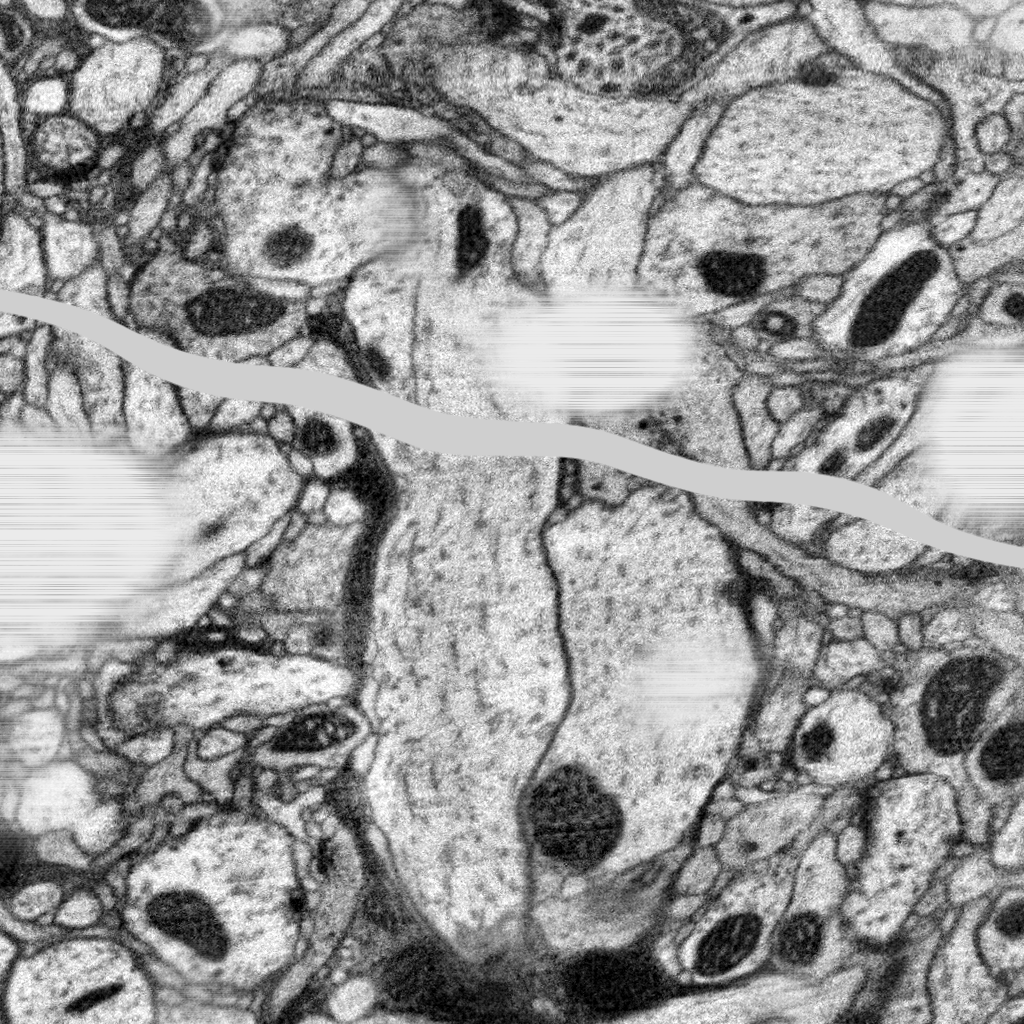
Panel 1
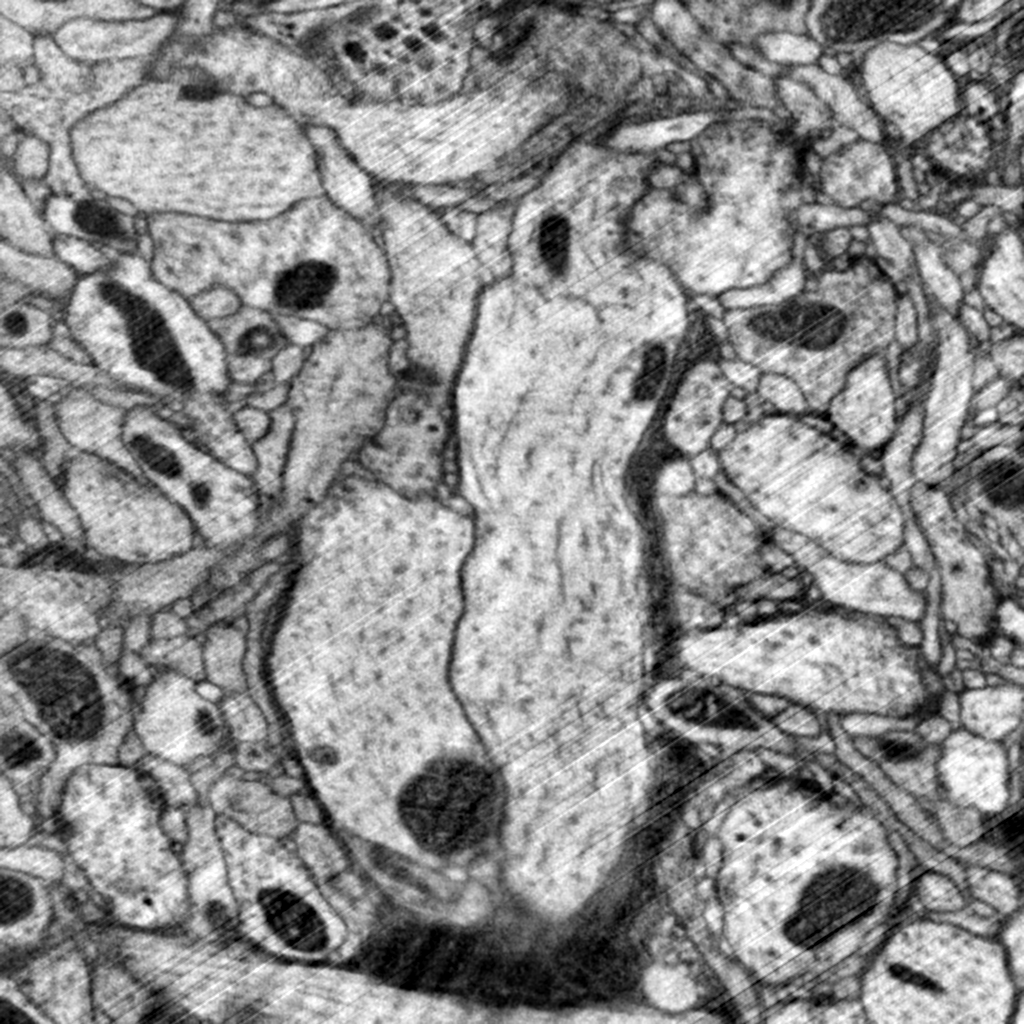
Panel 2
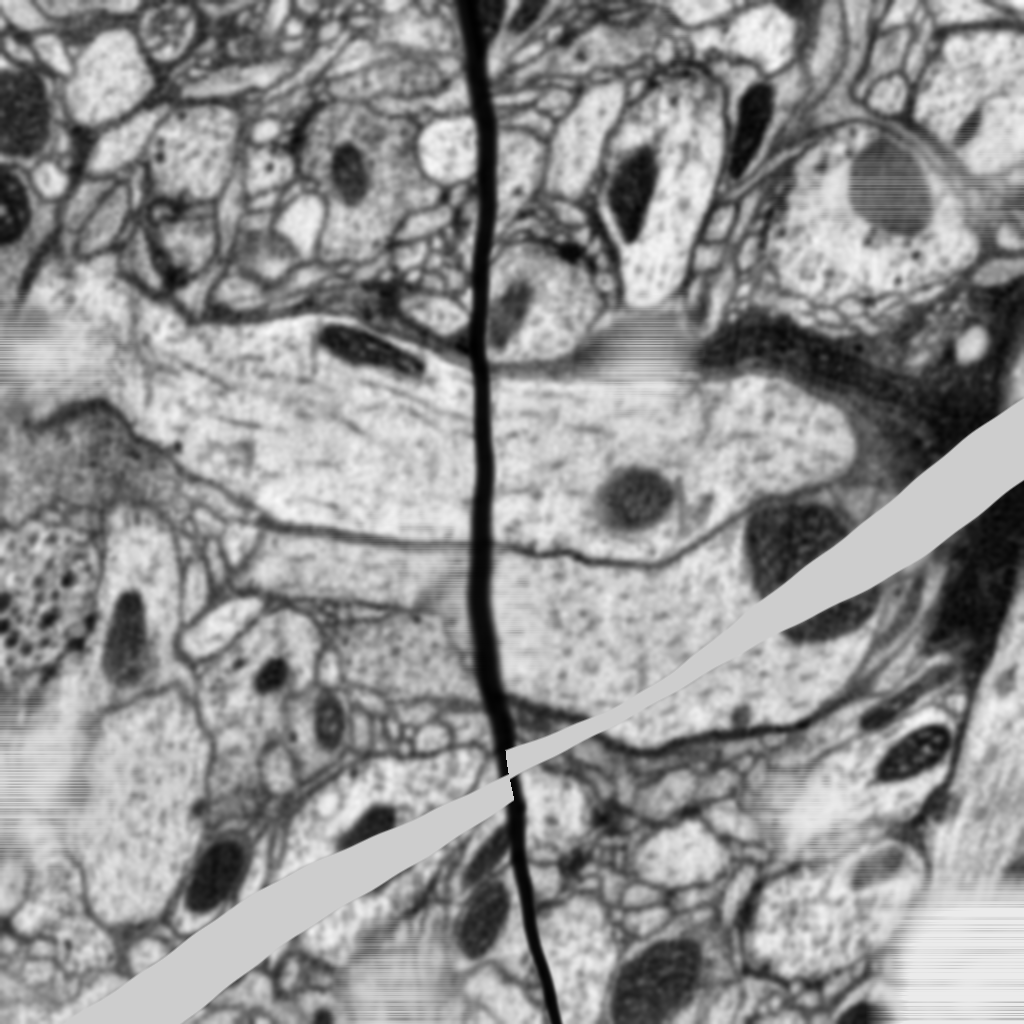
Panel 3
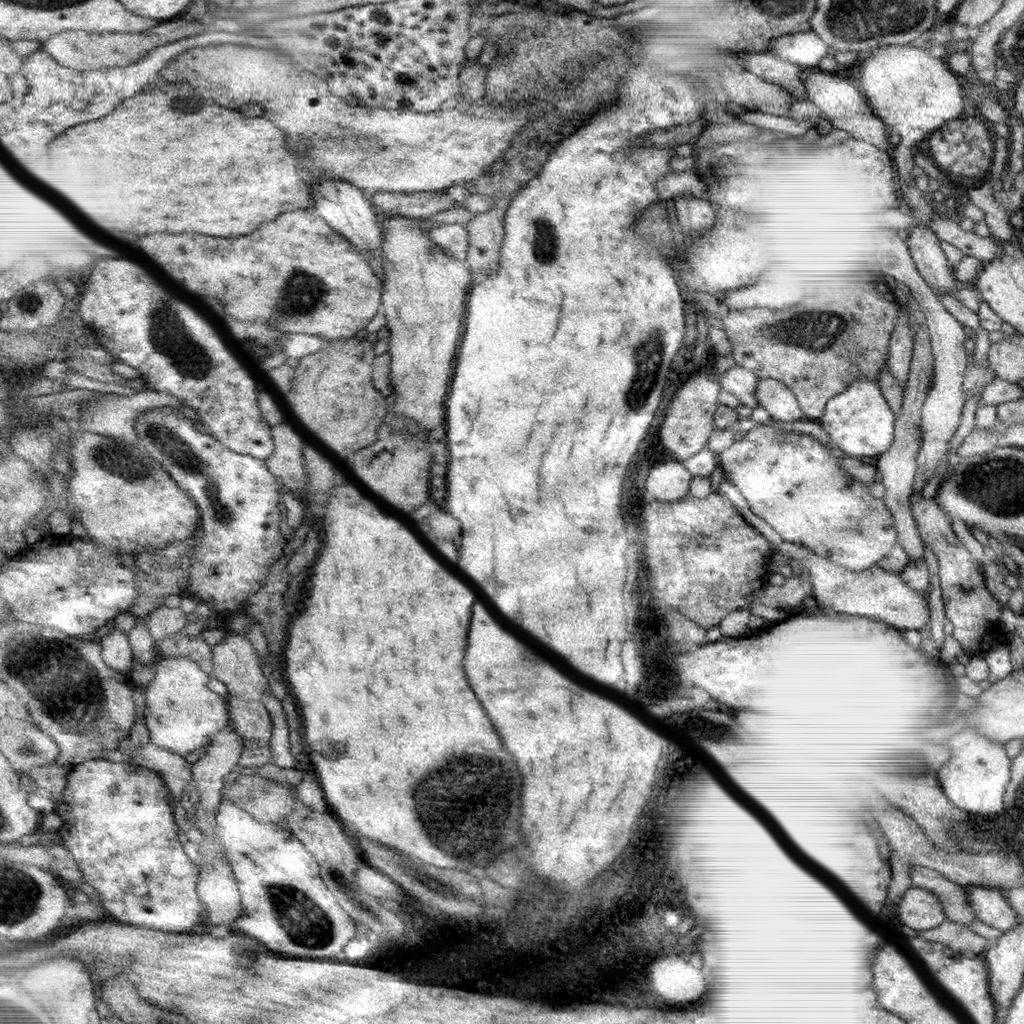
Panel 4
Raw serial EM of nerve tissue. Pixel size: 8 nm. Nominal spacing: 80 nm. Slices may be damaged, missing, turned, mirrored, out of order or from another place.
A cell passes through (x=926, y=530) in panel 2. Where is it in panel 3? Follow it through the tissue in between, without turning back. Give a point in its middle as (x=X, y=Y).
(x=617, y=41)

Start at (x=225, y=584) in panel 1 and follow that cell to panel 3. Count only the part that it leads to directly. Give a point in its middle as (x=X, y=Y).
(x=577, y=149)

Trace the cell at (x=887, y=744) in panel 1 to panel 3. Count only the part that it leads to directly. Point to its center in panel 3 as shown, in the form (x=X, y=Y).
(x=691, y=852)

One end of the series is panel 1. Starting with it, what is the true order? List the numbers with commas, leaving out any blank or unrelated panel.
1, 2, 4, 3

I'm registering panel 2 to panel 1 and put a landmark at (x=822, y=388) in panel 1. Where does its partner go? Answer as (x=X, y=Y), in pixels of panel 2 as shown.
(x=207, y=410)

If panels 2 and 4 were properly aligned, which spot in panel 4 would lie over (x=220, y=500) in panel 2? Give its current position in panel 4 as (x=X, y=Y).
(x=231, y=487)

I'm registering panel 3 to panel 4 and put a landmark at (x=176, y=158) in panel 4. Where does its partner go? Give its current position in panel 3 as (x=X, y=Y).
(x=129, y=800)

